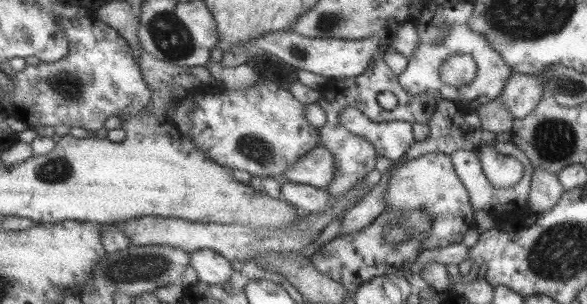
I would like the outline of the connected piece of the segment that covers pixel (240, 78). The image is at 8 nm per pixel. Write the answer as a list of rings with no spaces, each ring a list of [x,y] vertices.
[[[225,58],[222,61],[211,61],[208,63],[211,73],[217,77],[225,88],[241,90],[241,88],[251,88],[259,82],[261,77],[252,64],[241,64],[235,67],[227,67]]]

